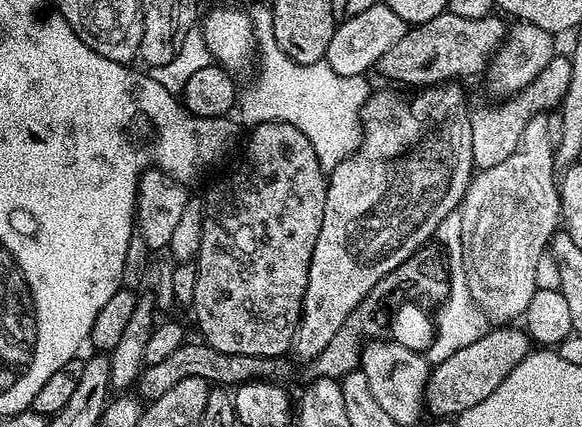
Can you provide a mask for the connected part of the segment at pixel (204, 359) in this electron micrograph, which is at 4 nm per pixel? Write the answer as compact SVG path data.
M184 342L165 358L165 362L148 364L144 367L138 381L137 392L144 401L150 402L161 398L161 394L173 390L177 382L190 376L200 376L203 380L215 386L238 386L247 384L251 380L271 382L276 379L275 375L283 368L283 360L278 356L250 356L249 354L221 354L214 352L205 342L191 344Z

